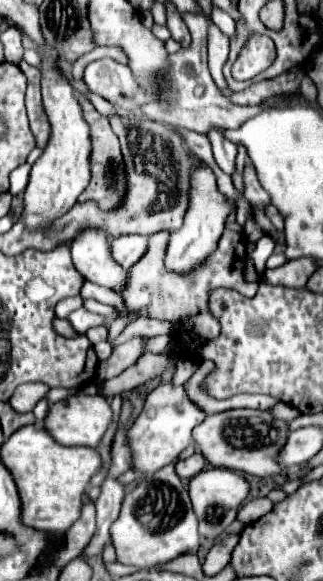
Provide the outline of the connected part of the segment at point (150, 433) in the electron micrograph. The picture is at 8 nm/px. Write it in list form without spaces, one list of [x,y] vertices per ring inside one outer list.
[[[160,385],[156,387],[144,401],[142,413],[134,419],[134,423],[126,431],[126,441],[132,453],[132,469],[144,475],[156,473],[160,467],[170,465],[178,459],[178,455],[192,445],[192,429],[204,419],[206,415],[188,401],[186,391],[182,387]]]

